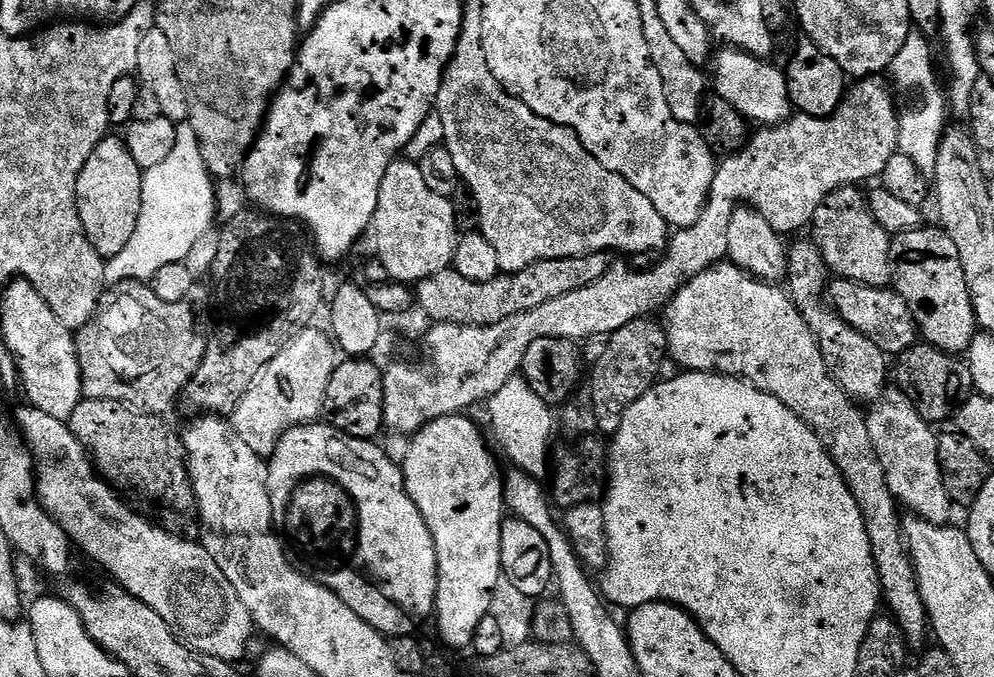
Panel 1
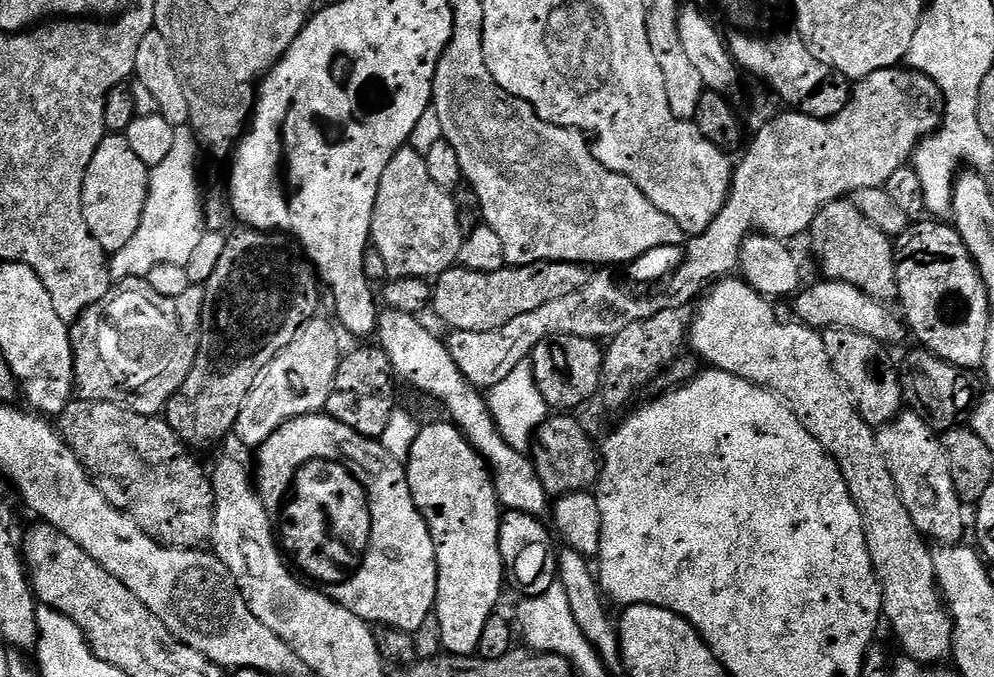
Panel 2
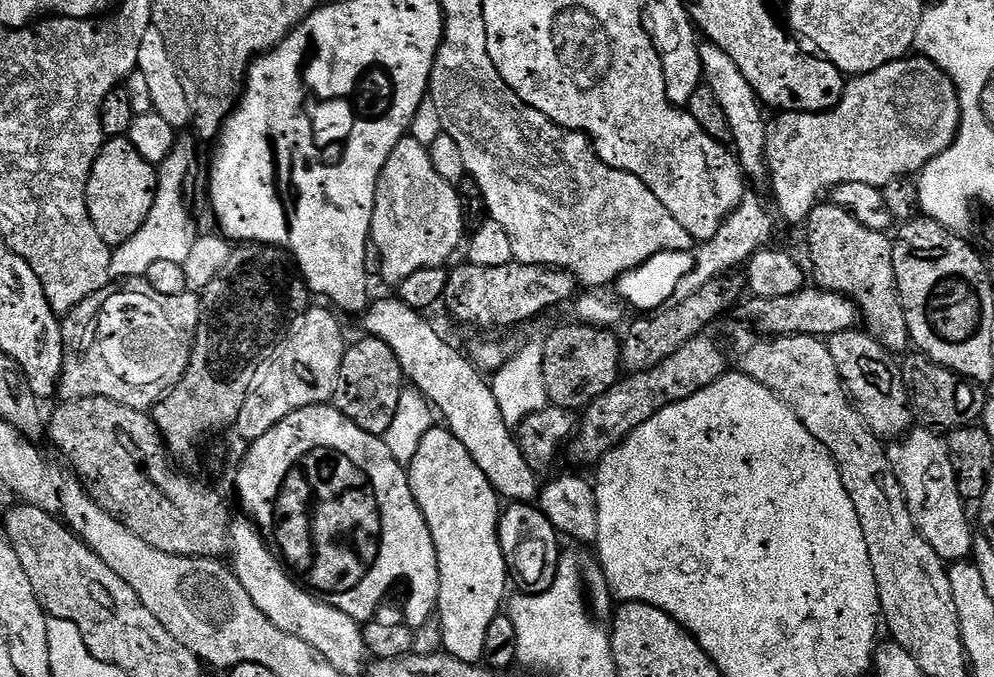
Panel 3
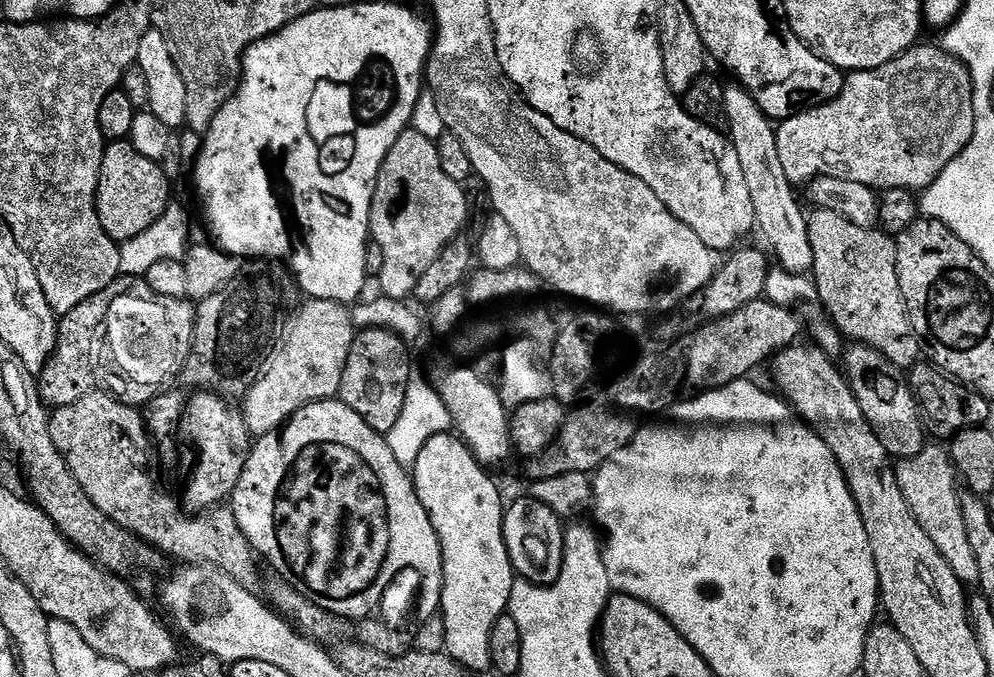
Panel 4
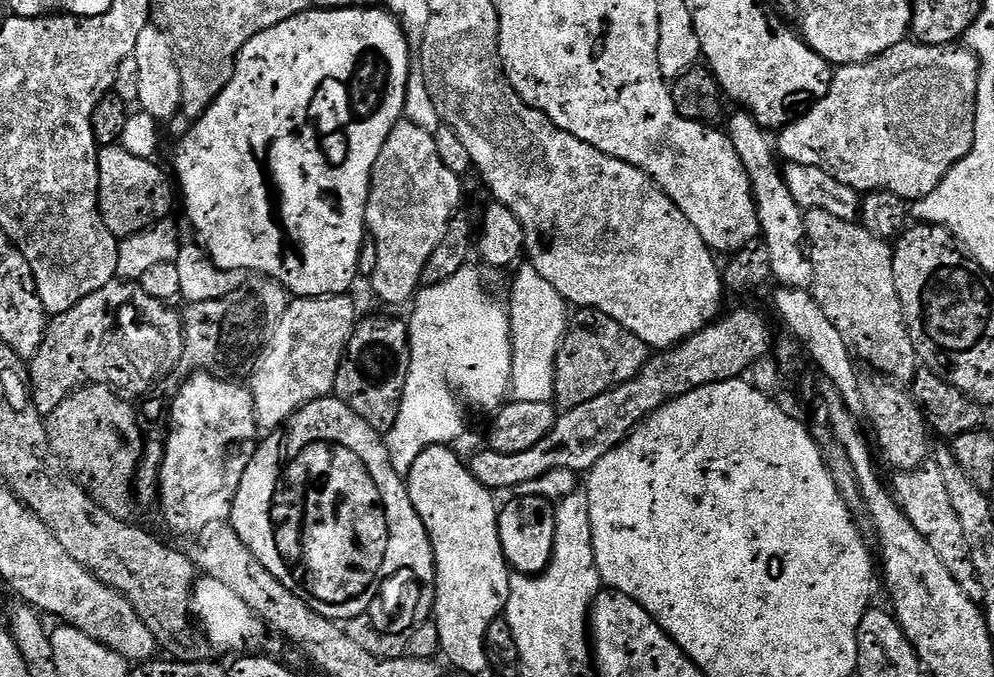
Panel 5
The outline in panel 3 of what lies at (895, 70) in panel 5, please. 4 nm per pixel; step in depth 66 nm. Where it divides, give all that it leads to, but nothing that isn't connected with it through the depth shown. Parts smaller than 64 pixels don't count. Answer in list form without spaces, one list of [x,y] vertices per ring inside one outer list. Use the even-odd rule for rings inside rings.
[[[909,54],[903,60],[895,60],[886,66],[882,66],[873,72],[867,72],[861,76],[853,76],[844,85],[842,98],[833,108],[827,112],[782,112],[769,123],[768,137],[766,138],[766,159],[768,160],[768,174],[772,192],[776,195],[776,204],[780,212],[792,224],[803,225],[808,215],[816,207],[820,196],[831,193],[832,189],[842,186],[846,182],[866,182],[866,186],[874,186],[883,189],[886,182],[897,178],[915,177],[938,154],[945,152],[956,140],[956,134],[960,129],[960,96],[956,92],[956,84],[940,69],[932,60],[919,54]]]

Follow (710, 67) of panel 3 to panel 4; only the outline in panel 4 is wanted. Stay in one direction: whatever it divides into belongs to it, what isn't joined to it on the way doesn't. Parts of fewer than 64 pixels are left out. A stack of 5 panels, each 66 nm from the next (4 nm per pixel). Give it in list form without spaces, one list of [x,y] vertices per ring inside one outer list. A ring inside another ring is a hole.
[[[735,82],[729,84],[729,88],[727,85],[723,89],[726,135],[738,153],[738,163],[742,165],[742,175],[746,177],[746,186],[750,189],[750,202],[754,202],[756,228],[764,235],[763,243],[774,253],[775,263],[779,267],[799,276],[811,273],[814,250],[810,246],[808,218],[805,209],[800,209],[794,194],[795,189],[782,170],[773,121],[769,120],[767,114],[758,106],[758,102],[754,102],[752,95],[741,84]]]

